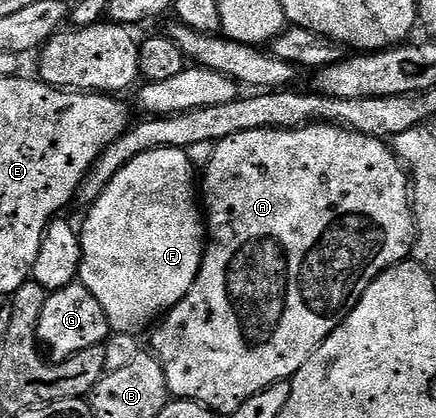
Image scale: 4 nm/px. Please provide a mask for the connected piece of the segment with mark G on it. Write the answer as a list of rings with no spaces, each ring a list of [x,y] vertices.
[[[81,282],[50,293],[41,306],[41,314],[35,327],[37,340],[47,347],[46,355],[55,362],[73,358],[81,354],[81,350],[89,350],[89,346],[103,344],[111,335],[109,318],[105,318],[101,302],[97,302],[97,298],[93,298],[91,291]]]

